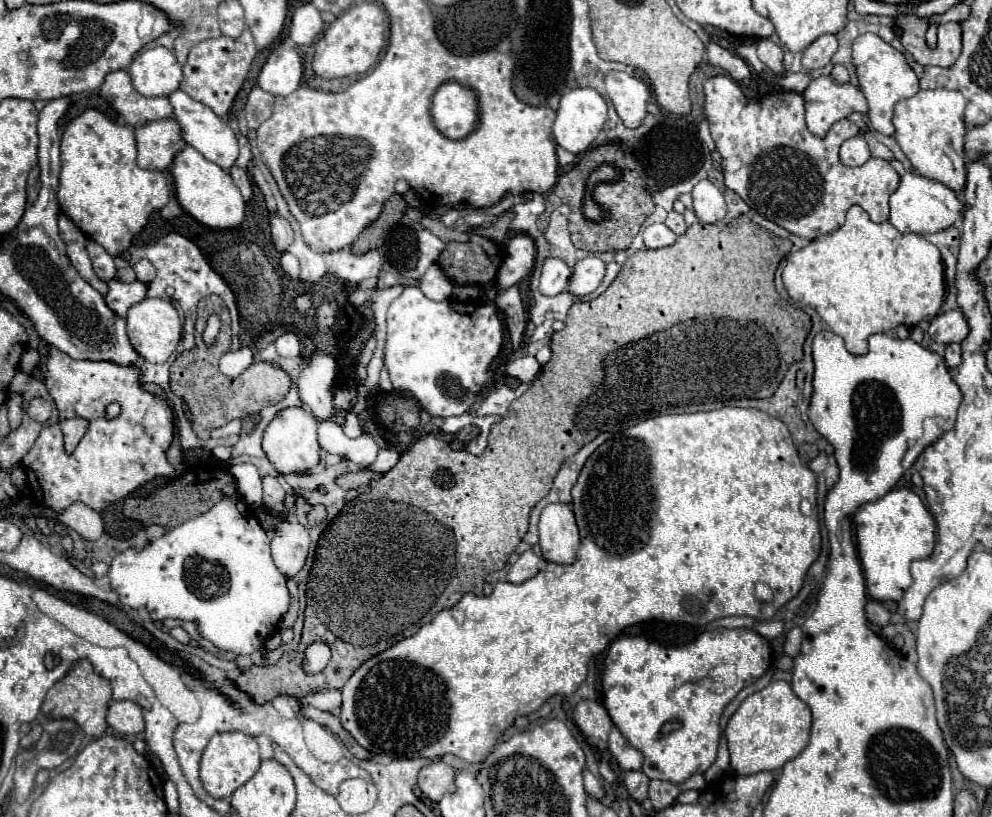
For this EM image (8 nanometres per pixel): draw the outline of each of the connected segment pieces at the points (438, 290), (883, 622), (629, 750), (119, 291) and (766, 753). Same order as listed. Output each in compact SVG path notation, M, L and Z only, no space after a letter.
M433 264L427 270L427 274L421 278L421 292L431 300L437 300L437 302L447 300L451 296L451 290L453 290L451 282L447 280L447 276L437 264Z
M869 600L867 606L865 606L865 614L867 614L867 620L875 626L887 626L889 620L891 620L891 612L877 600Z
M617 728L611 730L609 734L609 750L611 754L617 758L621 770L629 772L629 770L639 770L643 764L643 754L639 750L635 750Z
M113 278L113 280L109 282L109 294L105 296L105 302L107 302L107 306L109 306L115 314L119 314L121 318L125 318L125 316L127 316L127 310L129 310L133 304L141 302L145 296L147 296L147 286L141 284L139 280L125 284L125 282Z
M777 680L763 690L747 696L739 710L731 716L725 736L729 742L731 768L737 774L755 774L763 770L779 770L785 762L795 758L809 742L811 710L795 696L789 682Z

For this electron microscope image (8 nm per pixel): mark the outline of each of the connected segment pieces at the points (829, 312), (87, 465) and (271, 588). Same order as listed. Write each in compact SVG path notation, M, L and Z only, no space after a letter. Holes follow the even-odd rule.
M851 206L851 210L847 210L845 224L839 230L821 240L811 240L805 248L787 254L781 278L791 300L811 306L829 330L845 340L845 348L855 356L867 352L867 338L871 334L889 332L899 324L913 328L927 318L935 318L945 298L945 270L939 248L921 234L903 234L895 230L889 220L881 224L871 222L861 206Z
M49 348L47 354L47 372L45 372L45 386L49 396L55 400L59 410L59 418L83 418L89 422L85 436L77 444L77 448L67 454L63 448L63 434L59 424L47 424L39 432L33 448L23 458L23 466L29 472L29 482L35 490L41 492L41 500L45 506L53 508L55 512L65 510L75 502L83 502L89 508L101 512L111 502L117 502L129 496L137 486L145 484L157 476L173 476L175 468L167 462L167 448L173 442L173 412L167 400L157 398L143 390L141 386L141 370L139 366L119 366L115 362L91 362L91 360L73 360L59 348ZM117 402L121 404L121 414L117 418L107 418L105 408Z
M223 496L209 512L171 528L141 550L129 548L119 552L107 572L109 586L125 606L145 606L153 620L179 618L195 622L201 638L213 642L217 648L235 654L251 654L263 648L289 608L287 578L273 564L267 534L269 532L263 530L249 504L239 498Z

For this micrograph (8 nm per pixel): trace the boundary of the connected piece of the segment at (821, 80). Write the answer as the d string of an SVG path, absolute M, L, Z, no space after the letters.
M819 76L801 92L805 100L807 128L815 136L825 136L831 124L847 118L851 112L867 114L867 100L857 86L835 84L829 76Z

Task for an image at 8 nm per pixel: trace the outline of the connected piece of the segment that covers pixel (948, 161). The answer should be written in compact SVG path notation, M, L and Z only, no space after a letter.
M919 90L915 96L899 100L893 108L893 138L897 140L911 166L921 176L943 182L955 192L961 192L967 180L967 168L963 160L965 104L967 100L963 94L959 94L959 90Z

